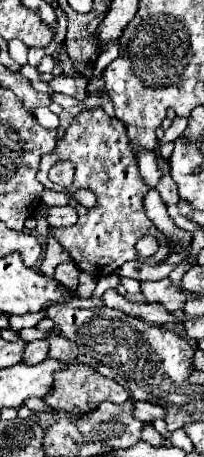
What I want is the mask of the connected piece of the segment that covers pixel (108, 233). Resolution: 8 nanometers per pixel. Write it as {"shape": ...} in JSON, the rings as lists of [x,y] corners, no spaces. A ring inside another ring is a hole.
{"shape":[[[101,108],[79,112],[77,118],[65,130],[63,138],[59,138],[55,152],[45,154],[45,158],[39,164],[37,180],[43,182],[45,188],[63,190],[59,184],[53,184],[47,176],[51,170],[49,166],[53,166],[53,162],[61,162],[61,160],[69,160],[75,166],[75,180],[69,188],[65,188],[65,192],[75,194],[81,188],[89,188],[97,196],[97,206],[93,206],[93,208],[85,208],[83,204],[79,204],[73,198],[71,204],[75,206],[75,210],[79,214],[77,224],[71,228],[65,228],[65,230],[55,230],[55,238],[71,254],[71,258],[79,270],[89,272],[95,278],[99,278],[99,276],[113,274],[127,260],[141,260],[145,264],[157,264],[169,254],[163,234],[157,228],[153,228],[153,222],[145,216],[143,198],[149,188],[139,174],[137,160],[133,158],[131,146],[127,142],[125,126],[121,120],[107,116]],[[143,236],[153,236],[161,242],[159,250],[149,258],[137,256],[137,252],[135,252],[135,244]]]}

